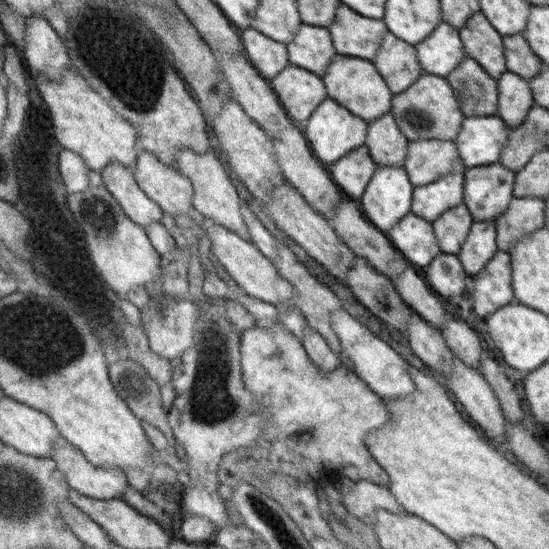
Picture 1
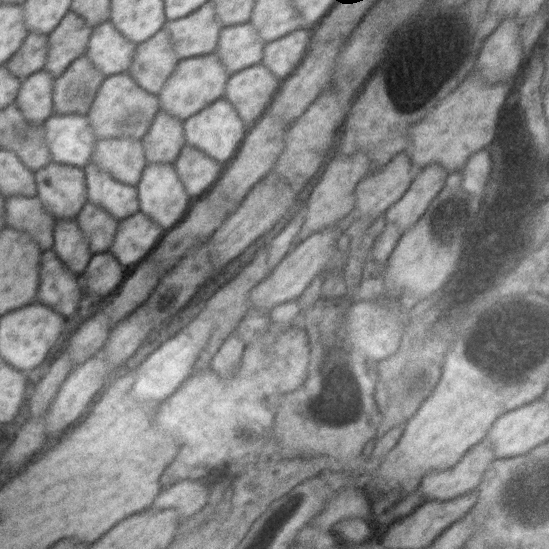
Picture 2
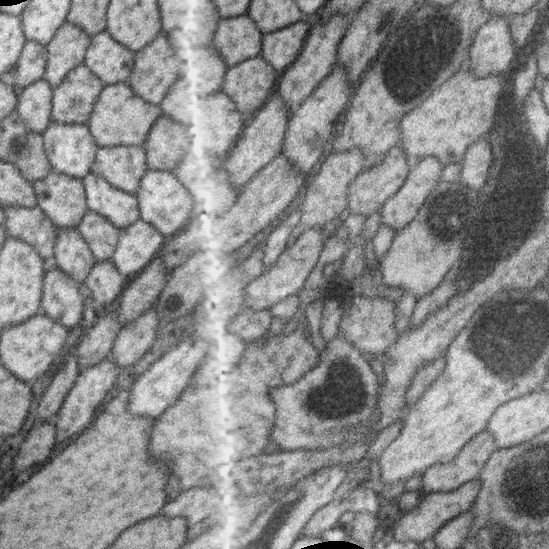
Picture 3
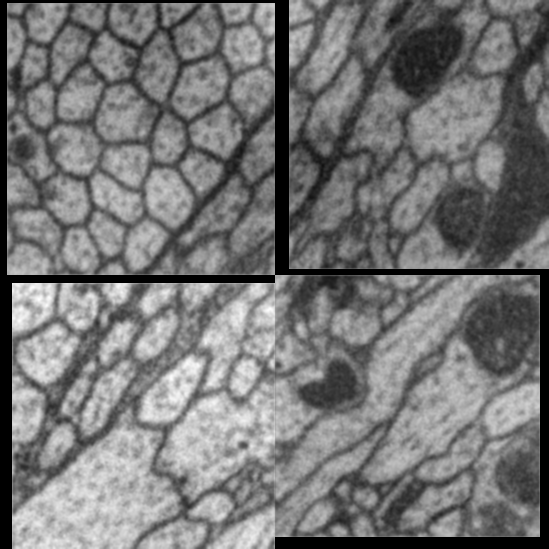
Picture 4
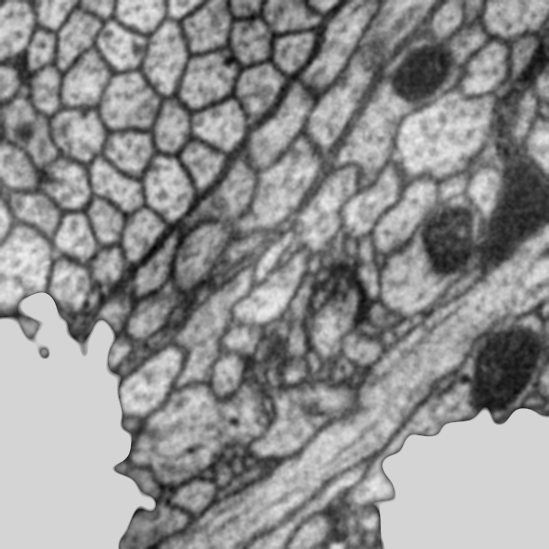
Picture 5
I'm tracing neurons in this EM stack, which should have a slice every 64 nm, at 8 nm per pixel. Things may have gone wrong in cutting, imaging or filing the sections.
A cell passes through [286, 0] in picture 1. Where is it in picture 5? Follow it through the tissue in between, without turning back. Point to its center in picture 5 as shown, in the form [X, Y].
[285, 11]

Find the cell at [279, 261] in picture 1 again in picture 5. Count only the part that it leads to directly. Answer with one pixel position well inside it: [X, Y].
[201, 337]

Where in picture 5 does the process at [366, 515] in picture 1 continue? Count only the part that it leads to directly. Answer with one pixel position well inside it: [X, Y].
[196, 496]

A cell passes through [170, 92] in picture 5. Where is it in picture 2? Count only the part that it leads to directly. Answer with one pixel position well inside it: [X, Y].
[155, 59]

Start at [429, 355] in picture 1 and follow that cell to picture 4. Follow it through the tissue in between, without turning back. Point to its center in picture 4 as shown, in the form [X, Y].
[157, 336]

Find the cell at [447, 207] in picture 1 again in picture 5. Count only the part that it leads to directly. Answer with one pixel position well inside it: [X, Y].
[127, 194]

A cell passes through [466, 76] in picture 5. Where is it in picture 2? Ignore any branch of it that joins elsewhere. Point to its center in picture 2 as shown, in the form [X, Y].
[501, 57]

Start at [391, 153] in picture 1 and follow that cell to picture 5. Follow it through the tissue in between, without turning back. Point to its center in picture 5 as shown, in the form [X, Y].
[172, 131]

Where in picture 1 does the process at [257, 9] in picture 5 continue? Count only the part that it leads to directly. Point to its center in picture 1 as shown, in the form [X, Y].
[318, 3]

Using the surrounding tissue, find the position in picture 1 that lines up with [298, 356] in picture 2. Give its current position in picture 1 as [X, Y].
[250, 356]

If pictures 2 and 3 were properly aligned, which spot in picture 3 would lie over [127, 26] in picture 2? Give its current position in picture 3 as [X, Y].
[122, 36]

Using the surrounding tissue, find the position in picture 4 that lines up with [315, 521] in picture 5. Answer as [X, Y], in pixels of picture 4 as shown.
[318, 506]

